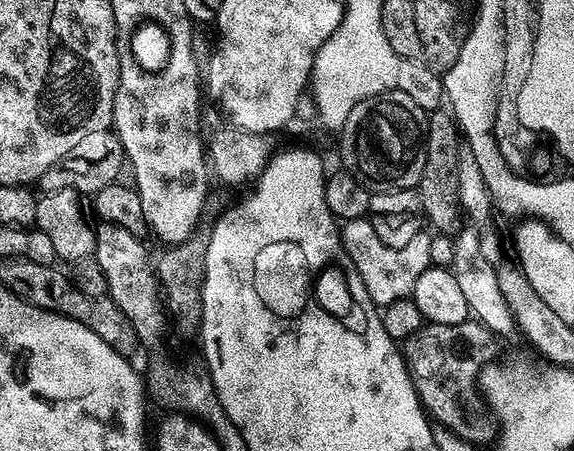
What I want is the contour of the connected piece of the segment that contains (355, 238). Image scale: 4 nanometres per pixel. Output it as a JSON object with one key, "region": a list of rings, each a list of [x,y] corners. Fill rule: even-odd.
{"region":[[[369,218],[347,219],[341,224],[342,244],[360,277],[364,281],[364,289],[368,289],[368,297],[378,304],[379,308],[386,308],[394,301],[409,299],[414,294],[414,286],[424,273],[432,266],[430,254],[432,253],[431,232],[423,229],[408,241],[408,245],[393,247],[384,245],[380,237],[376,237],[376,229],[372,229]]]}

